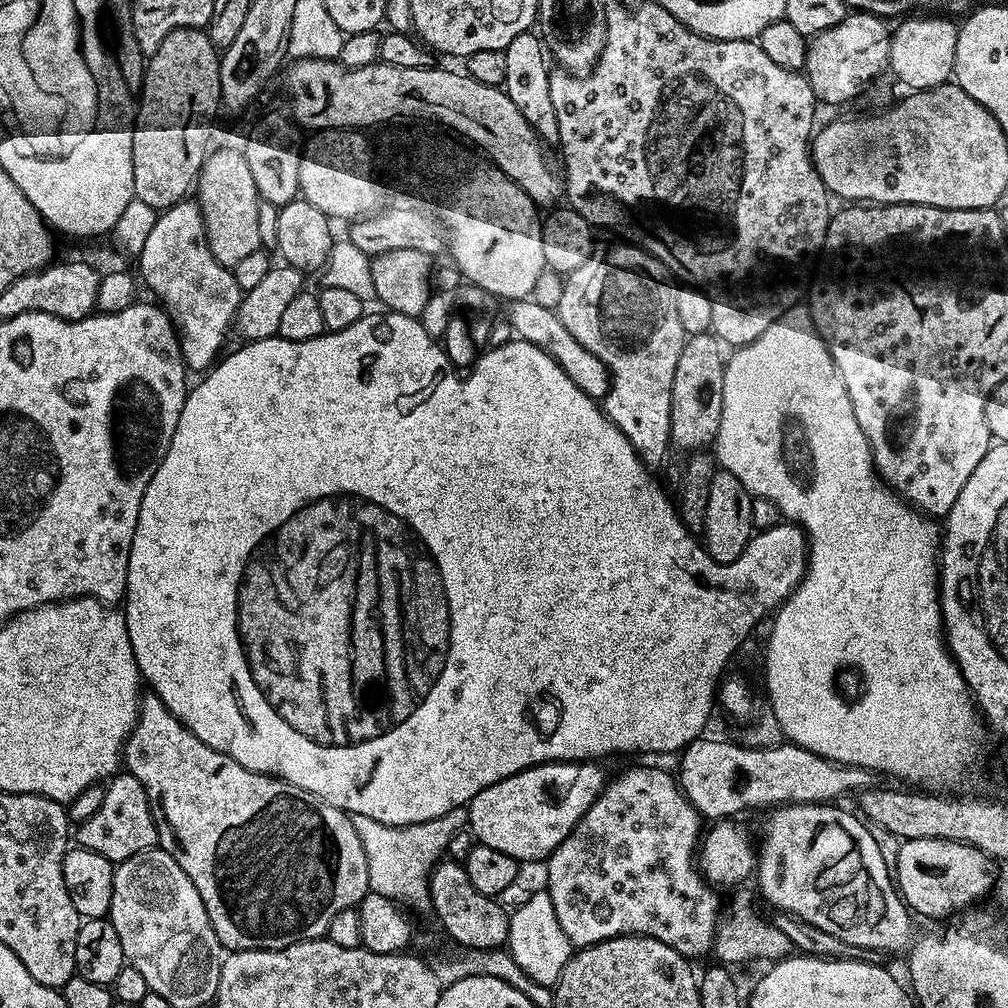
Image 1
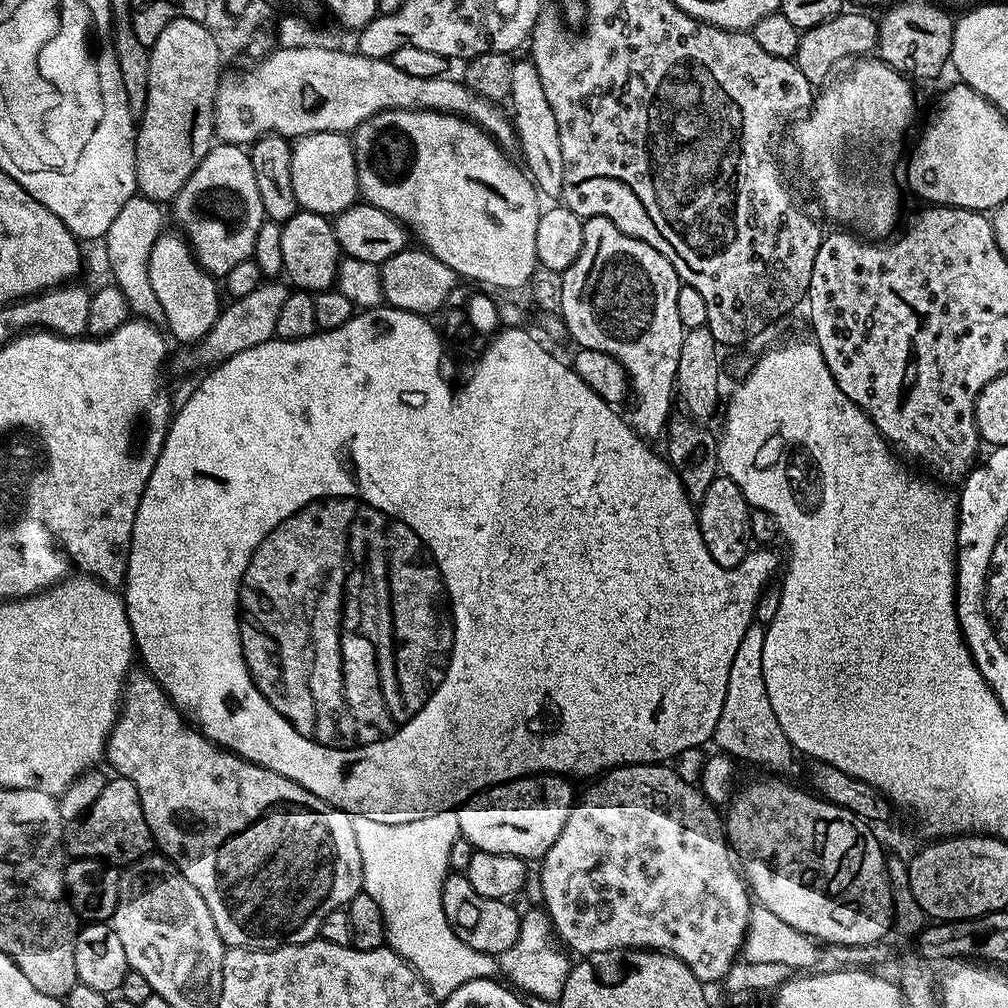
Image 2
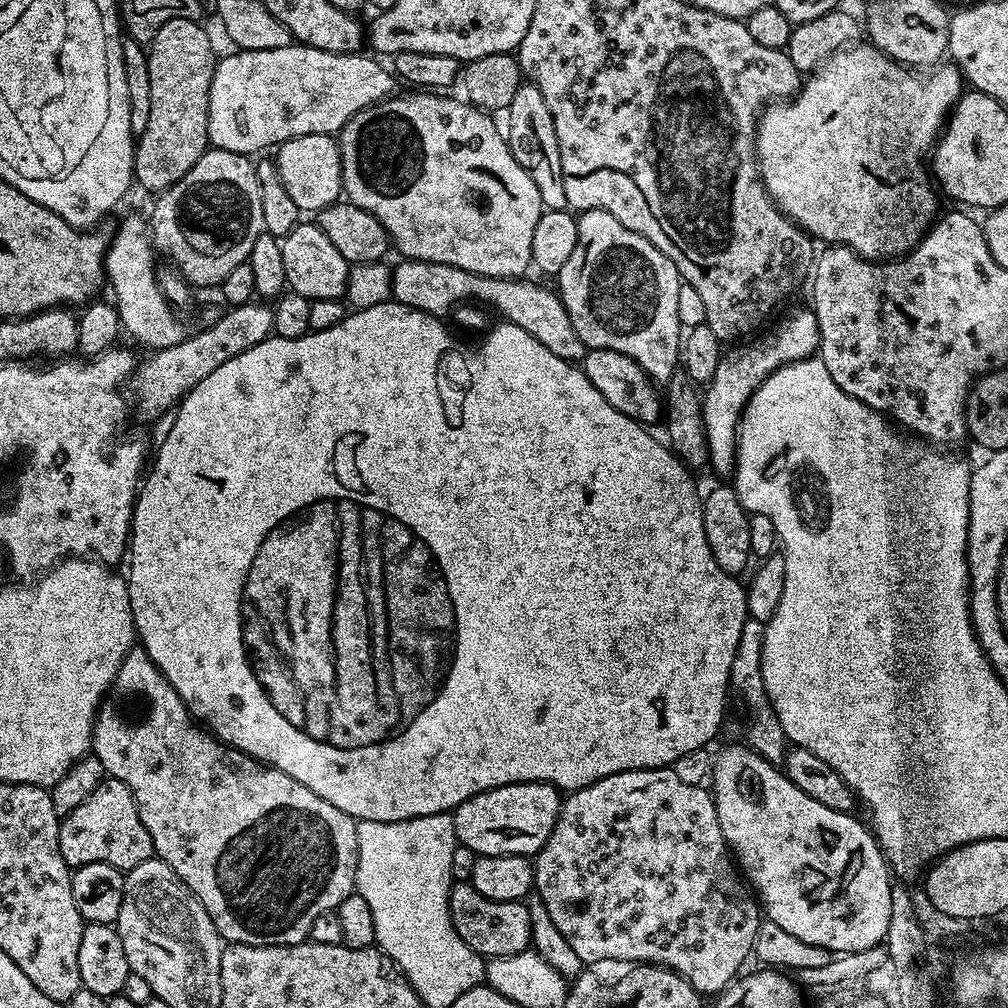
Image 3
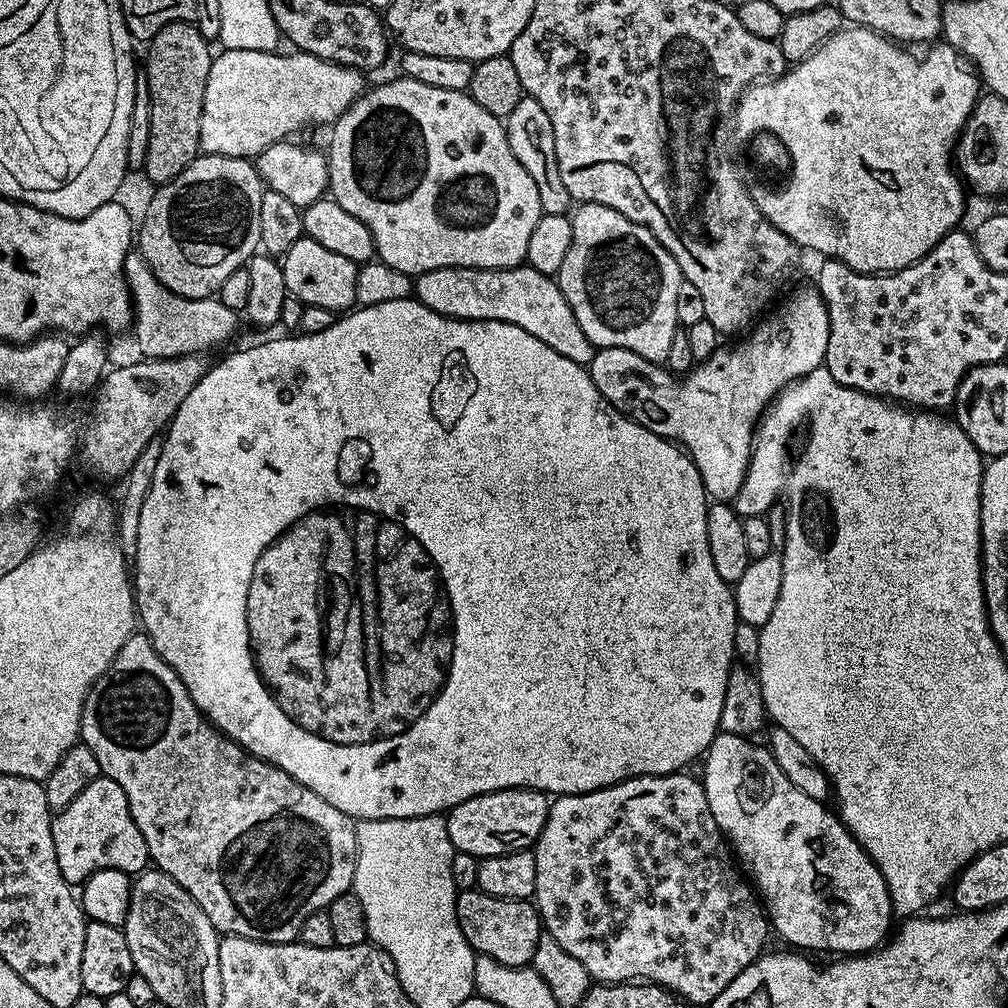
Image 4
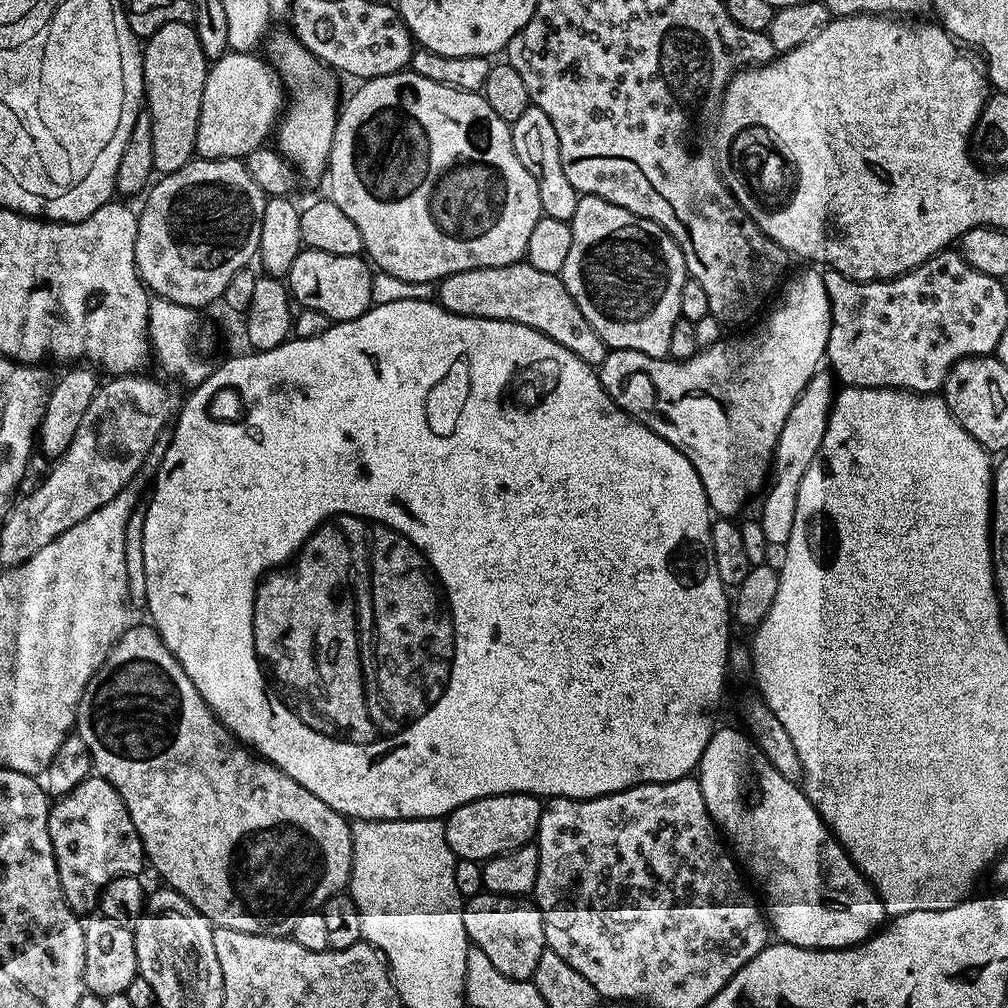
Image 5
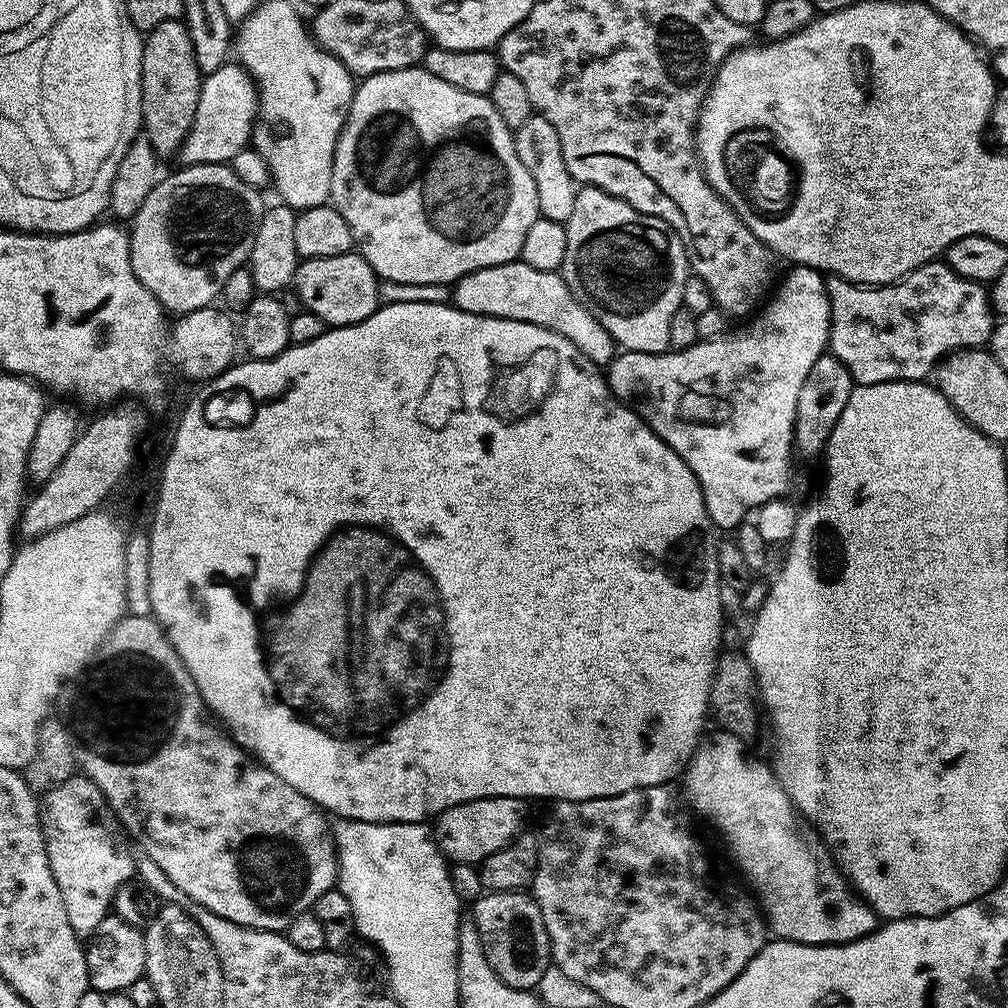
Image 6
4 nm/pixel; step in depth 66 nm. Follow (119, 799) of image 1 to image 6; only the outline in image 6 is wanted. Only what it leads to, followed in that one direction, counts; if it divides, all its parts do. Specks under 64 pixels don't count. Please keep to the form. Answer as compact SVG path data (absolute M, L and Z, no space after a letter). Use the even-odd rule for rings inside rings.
M75 774L68 780L52 784L53 788L42 796L42 827L46 854L50 862L50 870L54 874L54 882L58 882L58 890L62 893L62 902L66 906L66 915L70 917L70 926L77 936L91 938L98 926L113 911L116 903L116 891L129 883L137 875L138 860L132 857L132 848L124 837L124 828L119 824L117 813L112 811L100 787L87 774Z

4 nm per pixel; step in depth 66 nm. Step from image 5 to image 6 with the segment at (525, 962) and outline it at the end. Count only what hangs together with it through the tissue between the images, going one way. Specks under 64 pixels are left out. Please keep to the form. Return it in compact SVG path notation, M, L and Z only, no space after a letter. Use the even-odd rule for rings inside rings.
M524 890L519 892L485 891L483 895L477 897L471 908L470 919L476 925L478 938L482 938L482 950L486 954L486 962L490 962L494 974L498 974L498 978L502 978L502 982L506 982L506 986L511 988L535 989L542 974L546 973L550 965L552 954L546 926L542 922L542 914L538 910L535 899Z

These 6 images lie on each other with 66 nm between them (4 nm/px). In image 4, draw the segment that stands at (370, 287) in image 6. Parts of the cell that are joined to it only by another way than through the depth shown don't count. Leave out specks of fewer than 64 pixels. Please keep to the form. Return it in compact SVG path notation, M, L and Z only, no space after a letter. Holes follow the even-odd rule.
M303 235L298 242L282 257L285 274L285 290L294 300L301 300L304 305L322 306L333 314L344 314L356 304L356 270L358 265L342 254L334 254L326 246L314 242L314 238Z

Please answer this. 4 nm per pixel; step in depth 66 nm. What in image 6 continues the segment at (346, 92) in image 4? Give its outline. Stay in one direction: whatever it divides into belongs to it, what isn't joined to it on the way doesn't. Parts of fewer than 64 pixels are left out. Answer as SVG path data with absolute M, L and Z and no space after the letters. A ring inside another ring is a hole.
M229 62L222 65L218 70L207 73L203 77L200 85L200 97L198 98L198 110L194 114L194 122L190 126L188 131L188 137L184 139L184 145L180 147L178 153L178 160L181 165L187 166L189 164L228 164L234 158L234 154L238 154L243 148L249 147L252 138L252 126L256 122L258 115L258 89L251 76L248 75L248 71L245 68L240 67L239 63Z

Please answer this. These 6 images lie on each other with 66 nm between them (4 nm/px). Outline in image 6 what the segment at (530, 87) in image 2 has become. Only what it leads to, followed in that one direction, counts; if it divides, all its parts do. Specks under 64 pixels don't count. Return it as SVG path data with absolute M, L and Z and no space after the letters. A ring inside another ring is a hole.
M534 114L526 122L522 122L520 128L515 129L514 135L518 158L522 158L522 166L526 166L526 170L530 170L530 178L534 178L541 217L567 225L570 213L574 210L578 185L570 170L566 170L566 158L562 158L562 142L558 142L558 130L554 130L554 126L546 122L546 118Z

